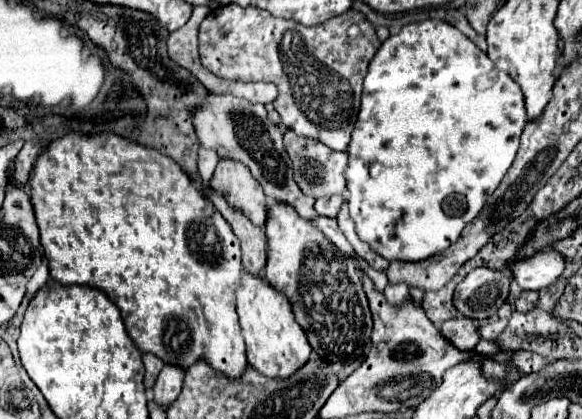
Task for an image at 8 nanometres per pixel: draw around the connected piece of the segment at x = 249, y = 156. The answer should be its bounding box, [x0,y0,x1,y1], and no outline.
[193,94,319,222]

